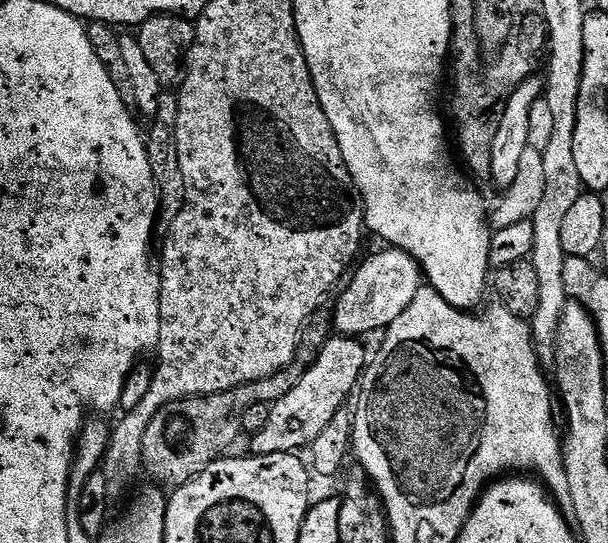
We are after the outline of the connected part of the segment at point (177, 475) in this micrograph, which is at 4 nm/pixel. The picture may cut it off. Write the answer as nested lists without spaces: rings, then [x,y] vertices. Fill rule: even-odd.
[[[317,313],[313,315],[310,326],[305,330],[290,365],[283,367],[278,374],[217,395],[183,399],[166,405],[156,414],[154,421],[150,421],[150,429],[146,429],[146,441],[142,441],[144,471],[152,474],[157,479],[153,479],[157,484],[175,489],[198,477],[214,461],[225,458],[231,452],[228,450],[235,445],[236,438],[241,438],[244,430],[242,417],[246,409],[250,409],[250,405],[259,403],[271,405],[286,397],[286,393],[290,393],[290,389],[294,389],[294,385],[302,381],[312,362],[320,356],[320,350],[328,344],[333,335],[333,316]]]

